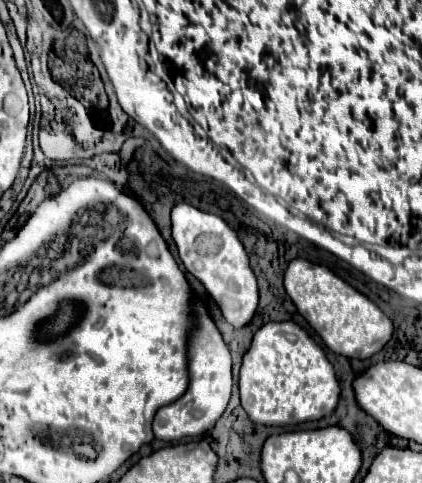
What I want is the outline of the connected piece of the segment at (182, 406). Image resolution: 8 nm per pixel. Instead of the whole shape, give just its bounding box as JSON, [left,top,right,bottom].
[153,300,233,442]

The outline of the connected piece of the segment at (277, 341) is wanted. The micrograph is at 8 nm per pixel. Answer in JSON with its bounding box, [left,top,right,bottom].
[239,322,341,426]

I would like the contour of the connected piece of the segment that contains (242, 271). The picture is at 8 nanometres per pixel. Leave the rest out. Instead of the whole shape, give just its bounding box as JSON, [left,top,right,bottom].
[171,204,259,330]

